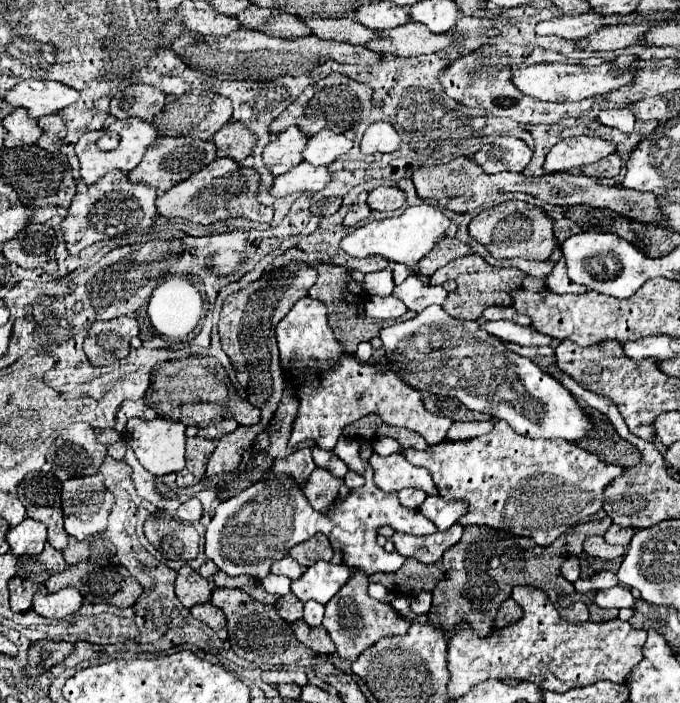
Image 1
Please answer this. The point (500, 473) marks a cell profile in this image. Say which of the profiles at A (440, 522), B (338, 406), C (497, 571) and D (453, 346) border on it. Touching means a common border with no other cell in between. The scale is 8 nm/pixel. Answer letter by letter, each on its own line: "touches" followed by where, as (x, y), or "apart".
A: touches (455, 500)
B: touches (436, 443)
C: touches (515, 534)
D: touches (533, 438)

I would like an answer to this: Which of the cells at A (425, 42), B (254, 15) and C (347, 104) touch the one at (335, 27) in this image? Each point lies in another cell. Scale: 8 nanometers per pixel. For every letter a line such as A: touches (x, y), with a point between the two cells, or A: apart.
A: touches (372, 37)
B: touches (306, 25)
C: apart

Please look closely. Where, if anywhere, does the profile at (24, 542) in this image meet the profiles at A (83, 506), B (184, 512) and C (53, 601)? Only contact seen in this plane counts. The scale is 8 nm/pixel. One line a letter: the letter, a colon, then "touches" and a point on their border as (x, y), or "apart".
A: apart
B: apart
C: apart

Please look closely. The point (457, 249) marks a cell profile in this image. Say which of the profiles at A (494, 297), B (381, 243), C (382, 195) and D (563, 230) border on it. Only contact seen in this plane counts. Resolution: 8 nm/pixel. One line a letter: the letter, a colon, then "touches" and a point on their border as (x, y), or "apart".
A: touches (450, 261)
B: touches (434, 246)
C: apart
D: apart

